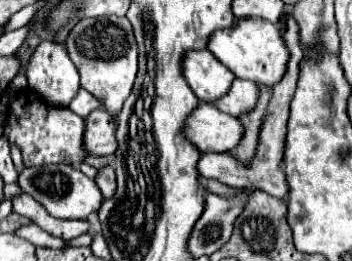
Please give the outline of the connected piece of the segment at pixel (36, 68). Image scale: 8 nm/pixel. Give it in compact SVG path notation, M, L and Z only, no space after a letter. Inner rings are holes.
M42 41L24 63L28 87L44 95L48 103L68 105L80 89L80 77L62 43Z

